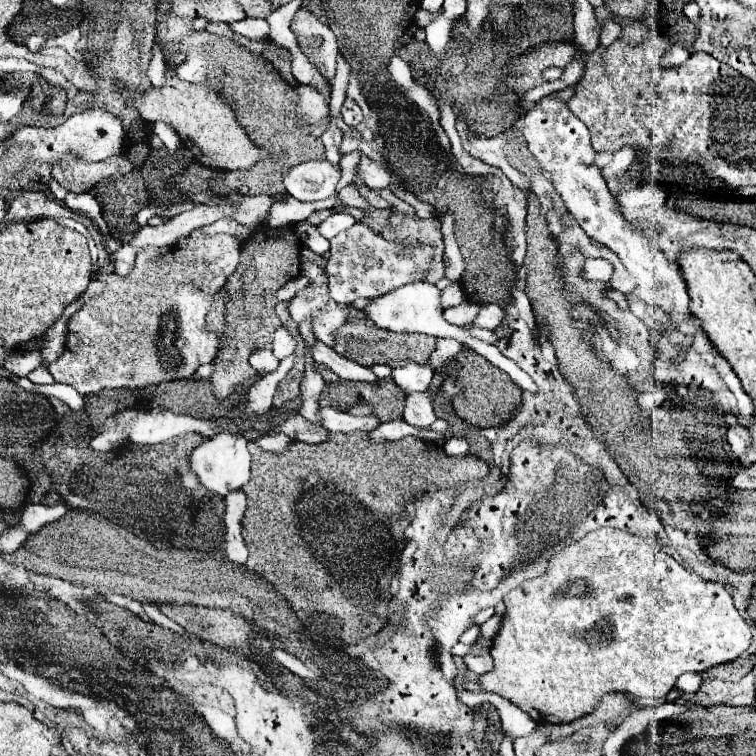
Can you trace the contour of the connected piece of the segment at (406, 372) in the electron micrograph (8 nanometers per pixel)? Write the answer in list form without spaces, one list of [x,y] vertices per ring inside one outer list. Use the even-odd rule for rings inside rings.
[[[408,363],[408,365],[396,367],[394,373],[392,373],[392,379],[394,379],[406,393],[414,393],[414,391],[424,391],[424,389],[430,385],[432,375],[434,375],[434,371],[432,371],[430,367]]]

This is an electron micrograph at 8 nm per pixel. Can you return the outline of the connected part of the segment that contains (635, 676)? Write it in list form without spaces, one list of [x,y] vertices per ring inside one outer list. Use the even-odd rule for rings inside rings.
[[[572,529],[566,537],[554,541],[552,547],[548,547],[548,549],[550,549],[550,557],[548,557],[546,573],[530,579],[530,583],[522,583],[518,589],[514,589],[506,595],[506,605],[514,605],[514,609],[510,609],[510,613],[504,613],[502,627],[492,643],[490,655],[494,657],[494,671],[480,677],[480,685],[486,691],[502,695],[504,699],[512,701],[516,707],[526,711],[530,717],[536,715],[540,723],[576,721],[576,719],[592,713],[596,709],[596,705],[600,703],[602,695],[614,693],[614,691],[632,693],[636,697],[648,697],[654,701],[662,701],[682,673],[686,673],[686,671],[702,673],[712,665],[734,661],[750,645],[750,627],[736,611],[732,597],[726,593],[726,589],[716,581],[702,579],[694,571],[688,571],[674,557],[666,555],[654,537],[614,537],[614,539],[610,539],[610,537],[580,537],[580,533],[576,533]],[[540,689],[554,689],[554,691],[552,691],[552,695],[546,695]]]

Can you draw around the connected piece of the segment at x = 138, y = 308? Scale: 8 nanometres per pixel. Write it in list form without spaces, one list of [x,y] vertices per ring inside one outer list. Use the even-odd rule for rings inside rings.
[[[194,231],[190,237],[164,249],[140,253],[136,259],[136,269],[126,277],[94,275],[96,279],[106,281],[108,289],[102,295],[86,301],[80,311],[72,315],[68,323],[66,349],[48,367],[48,371],[58,383],[68,383],[74,387],[80,385],[84,389],[80,391],[82,395],[98,393],[100,389],[112,389],[116,377],[120,377],[120,371],[130,371],[128,365],[134,365],[134,371],[138,371],[142,365],[144,357],[136,353],[132,359],[128,357],[128,341],[154,341],[154,385],[192,377],[200,365],[212,363],[216,355],[218,343],[206,327],[204,317],[210,311],[212,295],[236,271],[238,255],[240,243],[236,243],[232,235],[202,237],[198,231]],[[114,311],[122,311],[122,325],[116,325],[116,321],[106,323],[106,319],[120,315]]]

